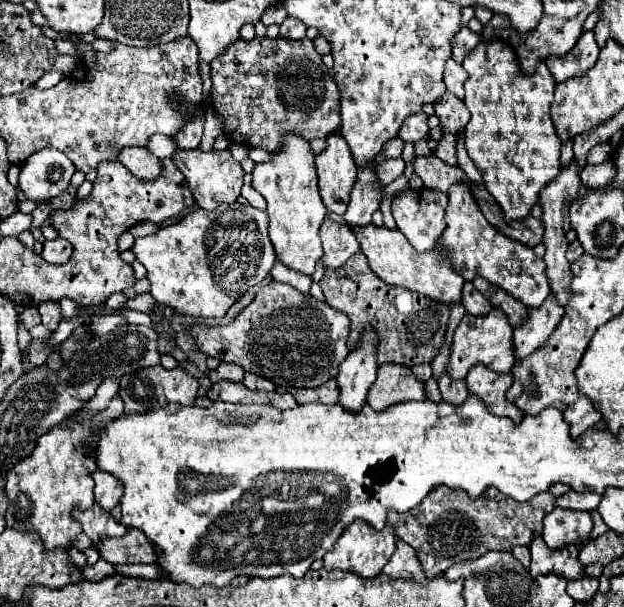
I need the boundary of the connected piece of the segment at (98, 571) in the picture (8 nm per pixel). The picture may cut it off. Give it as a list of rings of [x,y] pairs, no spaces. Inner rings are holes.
[[[103,558],[95,566],[83,566],[81,568],[81,578],[91,580],[91,582],[99,582],[105,576],[111,576],[111,574],[115,574],[115,566],[107,564]]]

